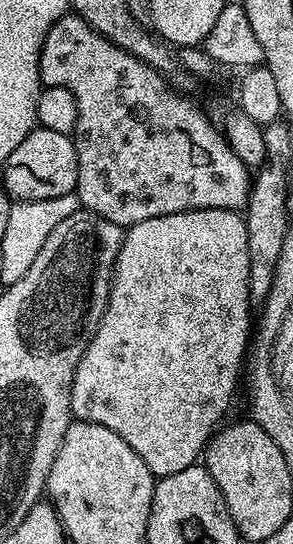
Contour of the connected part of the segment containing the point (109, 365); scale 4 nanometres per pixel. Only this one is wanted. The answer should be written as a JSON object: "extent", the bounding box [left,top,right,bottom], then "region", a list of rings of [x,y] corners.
{"extent":[73,209,250,479],"region":[[[191,209],[185,213],[142,219],[142,223],[127,226],[124,242],[116,260],[116,270],[112,273],[112,290],[108,296],[108,306],[102,315],[102,323],[74,371],[73,418],[77,421],[102,423],[102,427],[110,427],[110,431],[122,435],[122,439],[126,439],[126,443],[130,443],[130,447],[134,447],[134,451],[142,459],[142,463],[146,463],[146,467],[157,479],[166,475],[174,475],[174,471],[186,471],[186,467],[197,464],[201,460],[210,438],[217,432],[221,422],[225,420],[225,418],[223,419],[224,412],[227,411],[228,404],[231,403],[232,396],[236,393],[236,380],[240,377],[240,364],[243,361],[245,364],[246,354],[250,349],[249,291],[248,228],[239,212],[231,209]]]}

